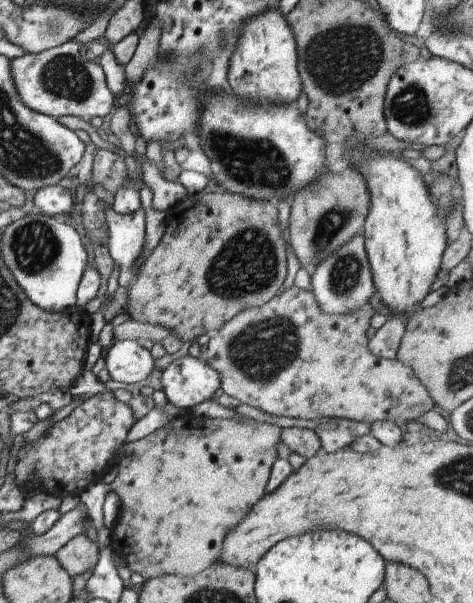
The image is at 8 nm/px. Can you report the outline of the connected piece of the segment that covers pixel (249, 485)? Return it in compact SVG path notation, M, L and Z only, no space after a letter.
M181 413L174 416L170 421L167 421L163 427L155 429L153 433L149 433L145 437L132 442L125 442L117 450L117 458L133 457L137 461L139 467L131 467L129 477L123 477L125 481L113 480L108 486L110 491L113 491L119 497L119 509L117 517L113 522L113 527L110 528L109 545L113 553L118 554L125 561L125 567L131 573L138 573L147 581L153 577L161 577L162 575L178 575L181 577L193 577L207 569L211 564L217 562L219 555L221 555L221 541L225 539L227 531L231 527L235 527L235 523L239 523L239 519L243 519L243 515L247 515L247 511L259 501L264 495L266 483L271 471L273 461L277 459L277 443L280 441L280 433L282 428L279 425L272 425L271 423L263 423L263 421L256 421L255 419L241 417L235 413L233 419L221 418L195 418L192 414Z

